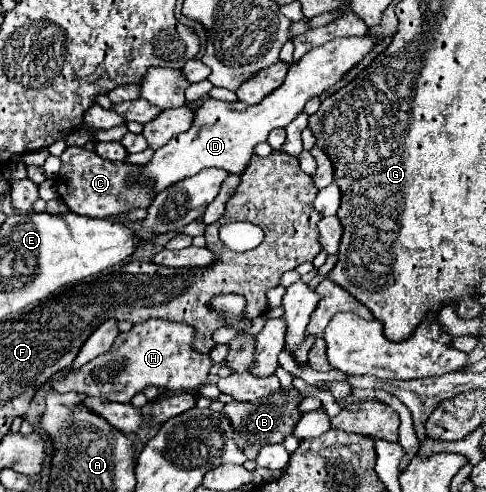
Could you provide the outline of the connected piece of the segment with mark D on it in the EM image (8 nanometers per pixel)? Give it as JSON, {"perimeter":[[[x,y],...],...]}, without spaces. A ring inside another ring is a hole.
{"perimeter":[[[371,33],[363,37],[343,37],[343,39],[327,41],[323,47],[309,51],[307,55],[303,55],[299,63],[291,65],[283,85],[275,89],[271,95],[267,95],[263,103],[253,107],[241,101],[233,105],[225,101],[215,101],[215,99],[203,101],[191,129],[185,133],[179,133],[165,147],[157,149],[153,159],[147,165],[143,165],[143,175],[147,175],[151,183],[155,183],[153,189],[157,193],[185,177],[199,173],[205,167],[219,167],[229,173],[241,175],[253,155],[253,147],[261,141],[267,141],[267,135],[271,133],[271,129],[287,127],[303,111],[309,99],[319,97],[323,91],[331,89],[353,67],[357,67],[363,61],[363,57],[379,43],[381,43],[381,37]]]}

